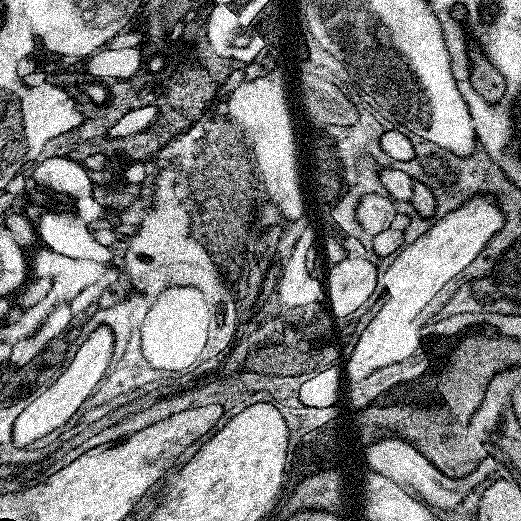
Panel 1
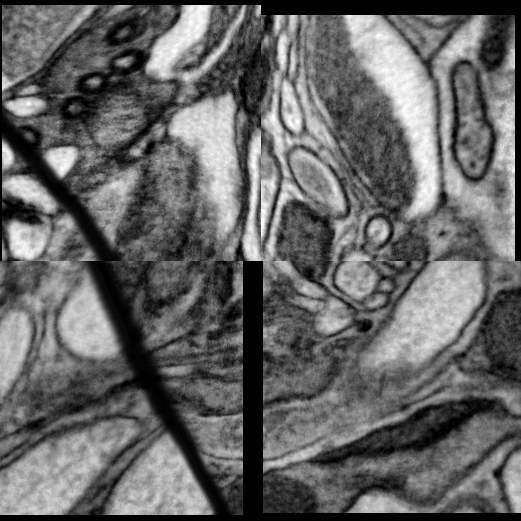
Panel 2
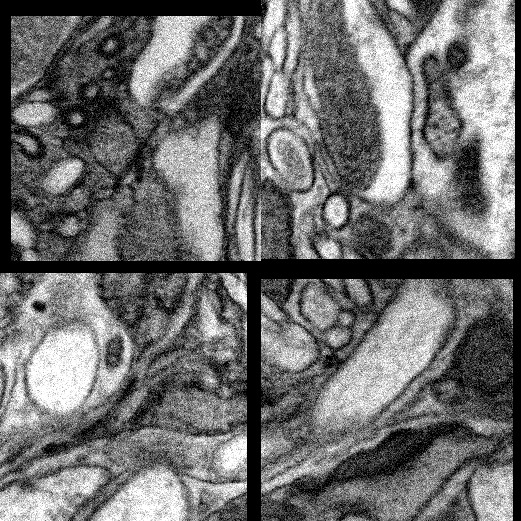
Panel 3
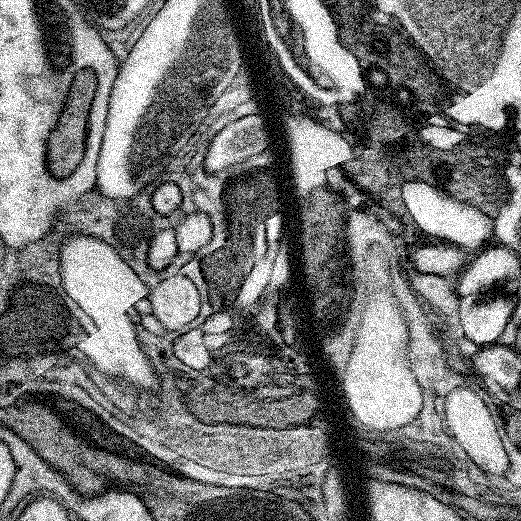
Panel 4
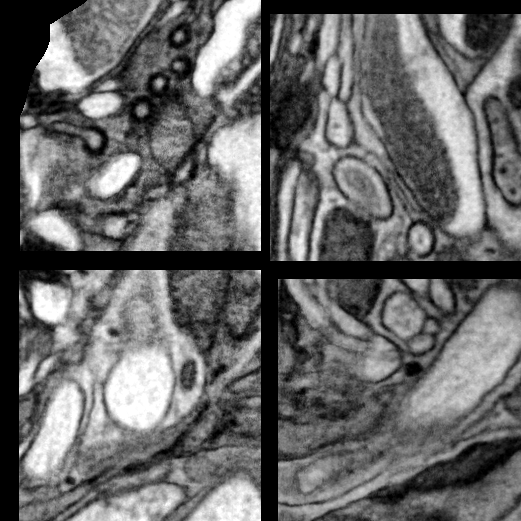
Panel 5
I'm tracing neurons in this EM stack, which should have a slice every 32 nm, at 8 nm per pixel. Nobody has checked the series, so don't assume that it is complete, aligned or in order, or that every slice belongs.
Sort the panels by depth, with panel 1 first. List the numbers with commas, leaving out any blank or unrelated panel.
1, 3, 5, 2, 4

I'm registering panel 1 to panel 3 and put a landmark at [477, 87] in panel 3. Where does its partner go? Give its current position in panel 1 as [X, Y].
[516, 40]

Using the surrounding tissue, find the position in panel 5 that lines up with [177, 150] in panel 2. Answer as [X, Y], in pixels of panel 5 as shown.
[216, 175]

